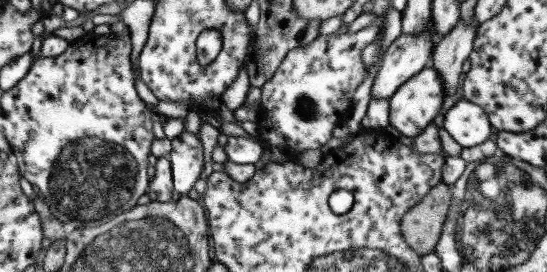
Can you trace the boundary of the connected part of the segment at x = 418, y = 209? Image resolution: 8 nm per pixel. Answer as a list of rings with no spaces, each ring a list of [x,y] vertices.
[[[440,182],[404,216],[402,235],[418,255],[432,253],[436,248],[451,202],[451,186]]]

